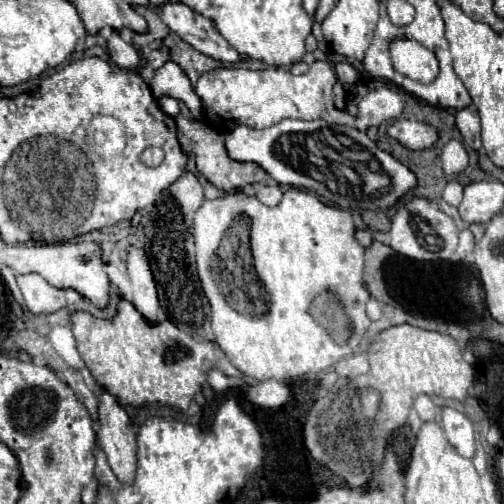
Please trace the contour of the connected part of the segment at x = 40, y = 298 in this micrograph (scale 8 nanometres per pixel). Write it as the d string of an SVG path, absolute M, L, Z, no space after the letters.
M18 276L18 286L24 296L24 306L32 314L52 314L68 304L64 292L52 288L42 276Z

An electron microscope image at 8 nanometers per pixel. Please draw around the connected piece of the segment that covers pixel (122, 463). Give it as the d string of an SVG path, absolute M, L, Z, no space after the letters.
M100 390L98 396L100 432L98 446L108 458L108 464L122 484L132 484L136 478L136 426L114 396Z

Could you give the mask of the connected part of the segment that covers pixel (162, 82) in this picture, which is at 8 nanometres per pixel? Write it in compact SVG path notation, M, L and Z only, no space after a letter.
M166 62L160 70L156 70L150 80L150 90L156 100L162 96L170 96L170 98L184 102L186 108L190 110L190 114L194 116L194 120L200 120L202 102L196 96L196 92L192 90L188 76L184 76L184 72L180 70L178 64Z

